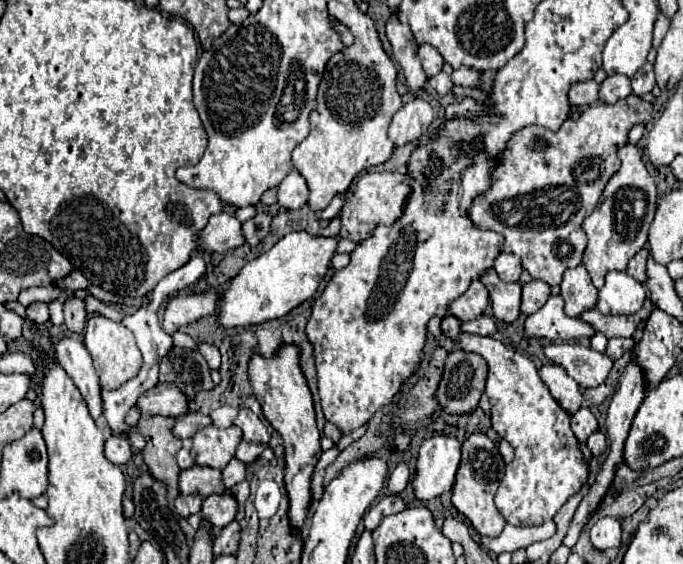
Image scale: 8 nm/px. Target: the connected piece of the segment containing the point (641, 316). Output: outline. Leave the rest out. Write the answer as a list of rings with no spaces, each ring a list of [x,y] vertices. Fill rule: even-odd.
[[[647,296],[645,306],[637,314],[629,314],[629,316],[611,316],[611,314],[607,314],[605,316],[597,308],[591,308],[591,310],[583,312],[581,318],[585,322],[589,322],[597,332],[603,332],[607,338],[631,338],[633,332],[637,330],[637,326],[649,318],[653,308],[655,308],[655,302],[653,302],[651,296]]]

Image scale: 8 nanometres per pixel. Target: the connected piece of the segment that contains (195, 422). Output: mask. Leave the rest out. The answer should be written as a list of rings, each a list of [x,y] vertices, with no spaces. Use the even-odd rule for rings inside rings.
[[[185,414],[181,418],[177,418],[175,426],[173,426],[173,432],[179,436],[179,438],[193,438],[193,434],[197,434],[197,430],[205,428],[205,426],[211,426],[213,420],[209,416],[203,416],[203,414]]]

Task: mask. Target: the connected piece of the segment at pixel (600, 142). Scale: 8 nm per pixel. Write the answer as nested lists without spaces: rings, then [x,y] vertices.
[[[631,94],[615,104],[599,102],[577,120],[567,118],[559,132],[541,126],[519,130],[493,170],[491,190],[473,200],[471,220],[479,228],[499,232],[505,238],[501,250],[519,256],[535,280],[561,284],[563,272],[583,260],[587,238],[581,224],[595,210],[605,182],[617,172],[617,150],[629,142],[627,134],[635,124],[651,120],[651,112],[649,102]]]

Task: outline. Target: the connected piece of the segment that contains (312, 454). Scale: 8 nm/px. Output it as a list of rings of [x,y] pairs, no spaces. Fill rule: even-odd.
[[[281,346],[273,358],[253,356],[249,362],[249,380],[255,390],[257,402],[263,408],[263,416],[283,438],[283,448],[285,448],[283,480],[289,496],[289,522],[293,534],[297,534],[303,530],[307,520],[307,510],[311,504],[311,474],[321,456],[321,446],[319,446],[321,434],[315,426],[311,392],[299,368],[299,348]]]

